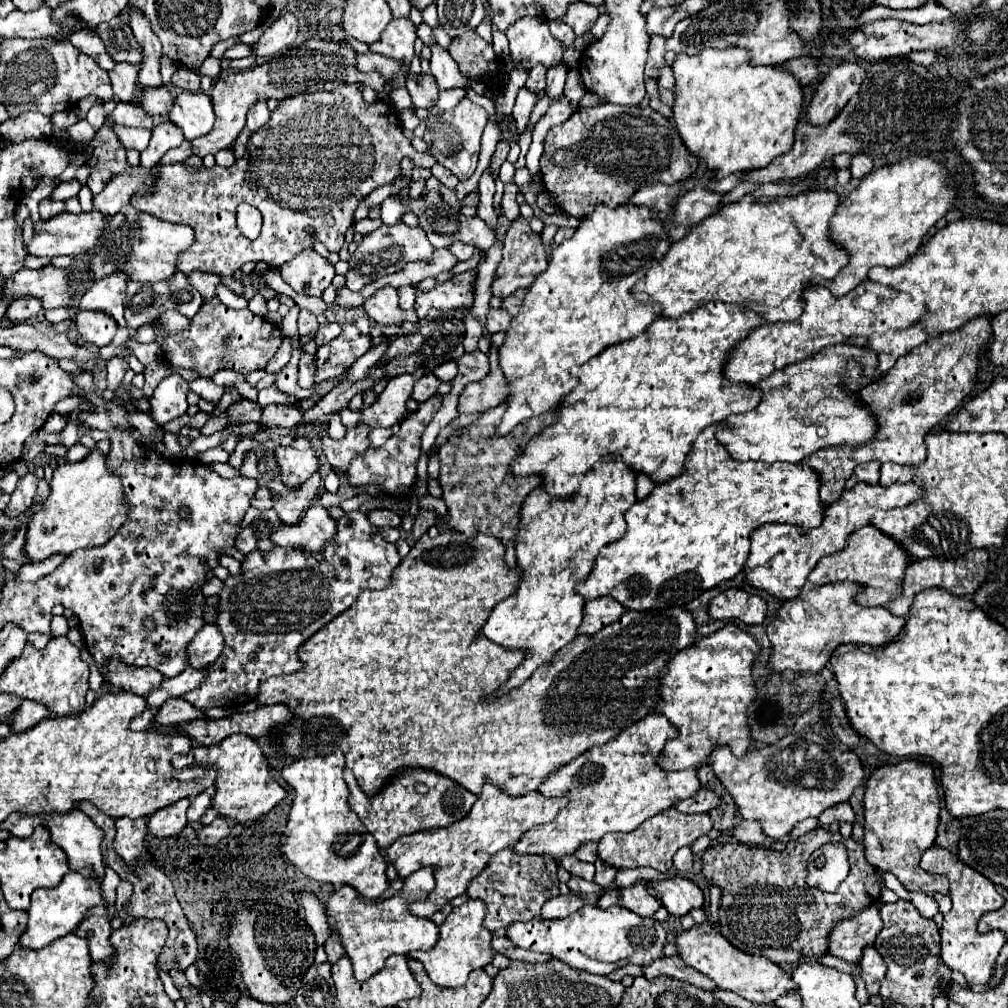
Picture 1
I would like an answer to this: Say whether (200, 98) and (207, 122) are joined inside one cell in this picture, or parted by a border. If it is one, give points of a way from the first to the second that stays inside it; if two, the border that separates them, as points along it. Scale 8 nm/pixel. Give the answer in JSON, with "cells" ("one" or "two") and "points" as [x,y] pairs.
{"cells":"one","points":[[204,110]]}

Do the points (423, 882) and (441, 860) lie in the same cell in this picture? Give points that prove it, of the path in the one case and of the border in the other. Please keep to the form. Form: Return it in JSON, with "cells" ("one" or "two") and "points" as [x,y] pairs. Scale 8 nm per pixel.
{"cells":"two","points":[[405,879],[416,872],[416,870],[420,870],[420,868],[433,867],[434,869],[436,885],[429,898],[421,902],[414,902],[410,907]]}

